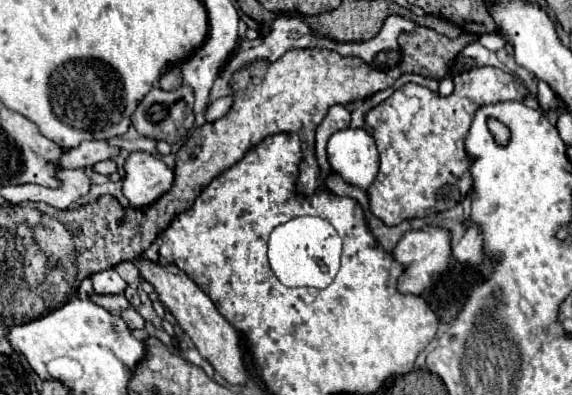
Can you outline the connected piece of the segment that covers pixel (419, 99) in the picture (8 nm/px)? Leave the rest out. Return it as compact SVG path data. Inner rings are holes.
M474 67L453 77L453 83L453 93L446 97L431 92L426 87L408 83L396 89L386 101L376 105L366 115L366 131L374 137L380 151L380 171L374 179L374 187L368 187L370 209L386 225L398 225L402 221L438 213L460 203L472 187L468 157L464 151L464 137L468 133L476 107L482 107L484 103L498 103L500 99L524 99L526 95L526 87L514 75L504 73L496 67Z

